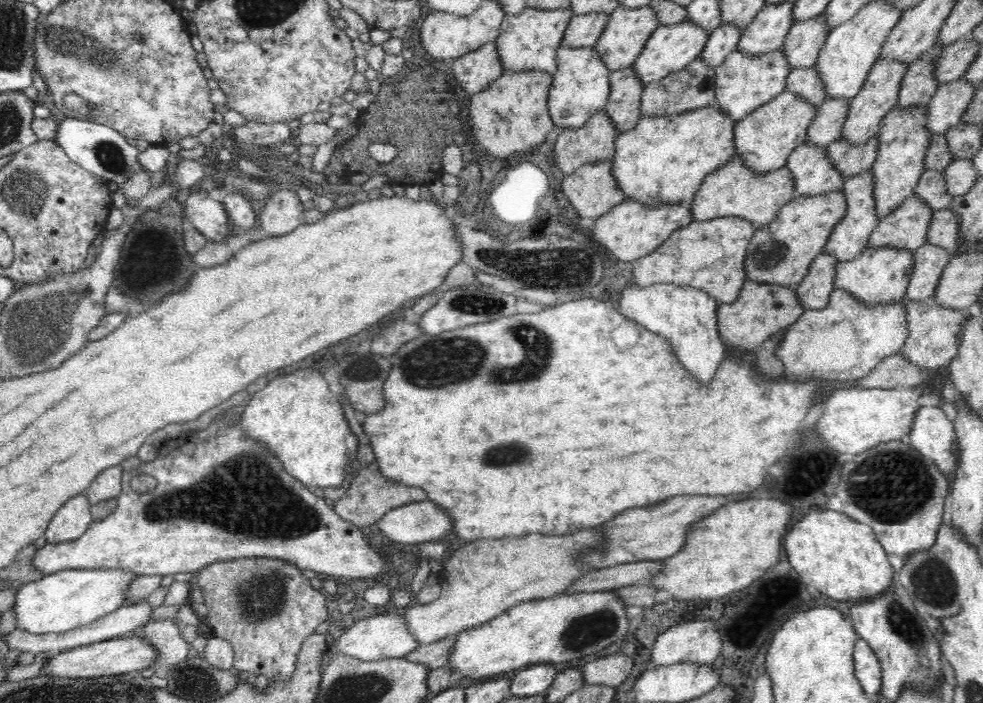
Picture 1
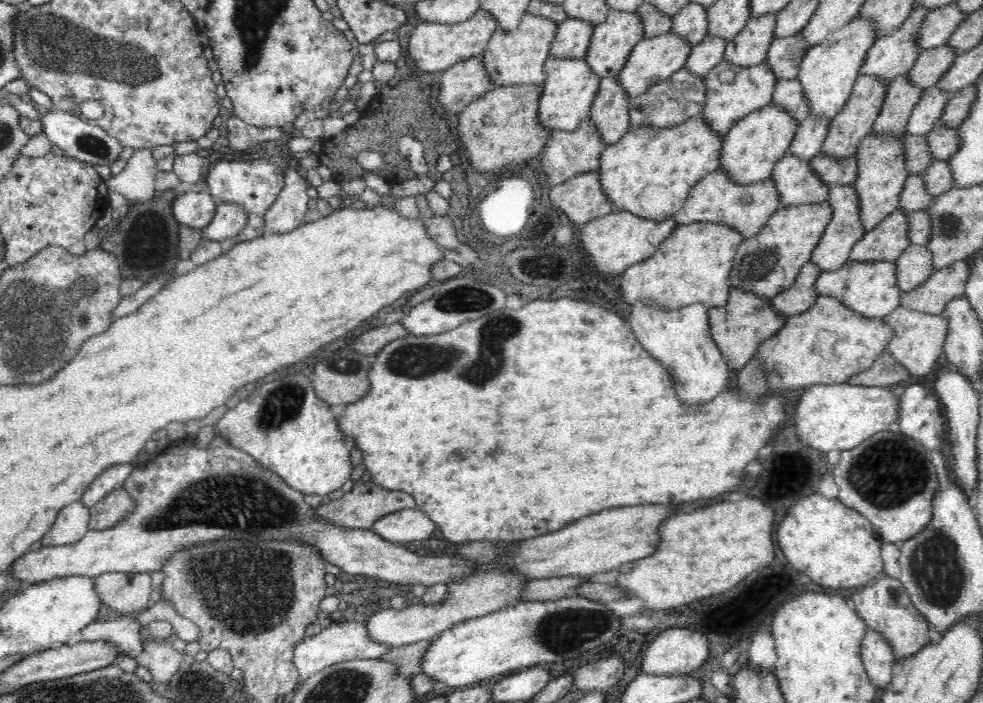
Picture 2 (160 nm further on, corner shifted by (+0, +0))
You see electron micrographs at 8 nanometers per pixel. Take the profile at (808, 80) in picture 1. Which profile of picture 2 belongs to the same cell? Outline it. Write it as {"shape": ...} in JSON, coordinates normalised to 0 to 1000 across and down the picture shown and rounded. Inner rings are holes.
{"shape":[[[798,112],[789,118],[784,148],[798,155],[802,164],[815,174],[823,165],[824,142],[818,141],[818,127],[810,112]]]}

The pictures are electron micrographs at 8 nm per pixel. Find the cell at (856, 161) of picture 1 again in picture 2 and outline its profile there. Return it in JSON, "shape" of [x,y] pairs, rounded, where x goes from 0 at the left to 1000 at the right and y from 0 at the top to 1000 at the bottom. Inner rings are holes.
{"shape":[[[833,218],[824,226],[824,240],[831,248],[842,265],[868,262],[873,245],[871,222],[861,226],[846,226],[840,219]]]}

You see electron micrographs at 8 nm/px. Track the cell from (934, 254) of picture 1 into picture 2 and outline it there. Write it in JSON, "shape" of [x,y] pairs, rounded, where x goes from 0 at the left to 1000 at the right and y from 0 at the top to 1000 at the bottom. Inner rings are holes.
{"shape":[[[941,349],[923,350],[910,370],[917,414],[924,415],[939,403],[951,385],[948,374],[948,363]]]}

